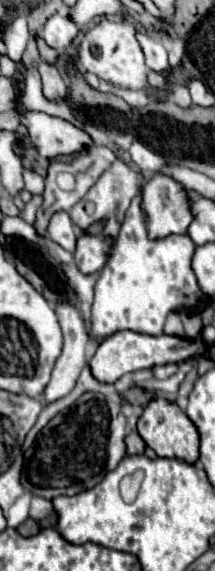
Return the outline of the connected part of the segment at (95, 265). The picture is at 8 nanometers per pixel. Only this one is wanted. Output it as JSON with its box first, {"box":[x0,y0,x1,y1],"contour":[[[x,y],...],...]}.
{"box":[74,235,112,275],"contour":[[[92,235],[80,237],[76,243],[76,251],[74,251],[74,263],[76,263],[78,271],[84,275],[98,273],[108,259],[110,243],[112,243],[112,239],[98,241]]]}

